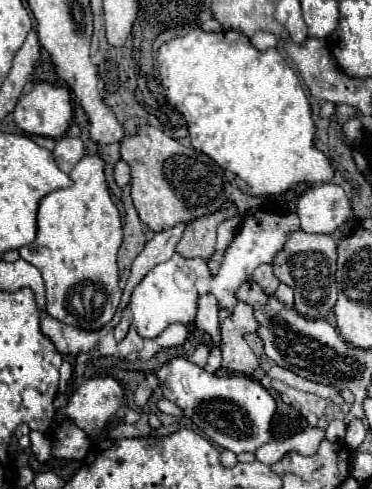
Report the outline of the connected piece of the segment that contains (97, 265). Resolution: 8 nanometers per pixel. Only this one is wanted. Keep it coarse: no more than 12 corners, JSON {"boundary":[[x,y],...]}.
{"boundary":[[104,161],[40,201],[20,257],[46,311],[98,331],[122,295],[122,221]]}

